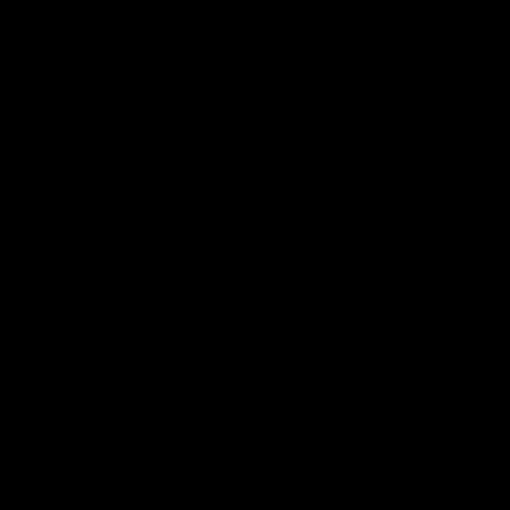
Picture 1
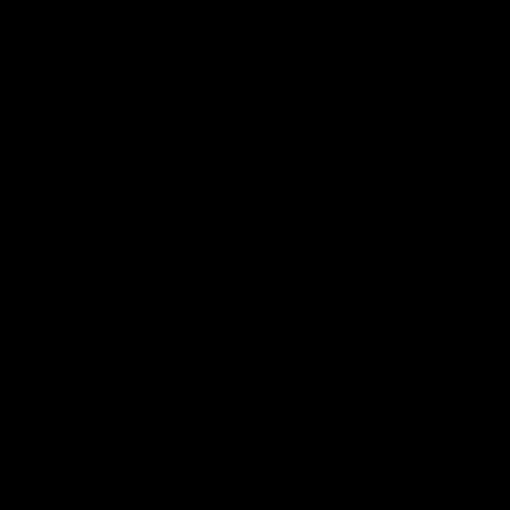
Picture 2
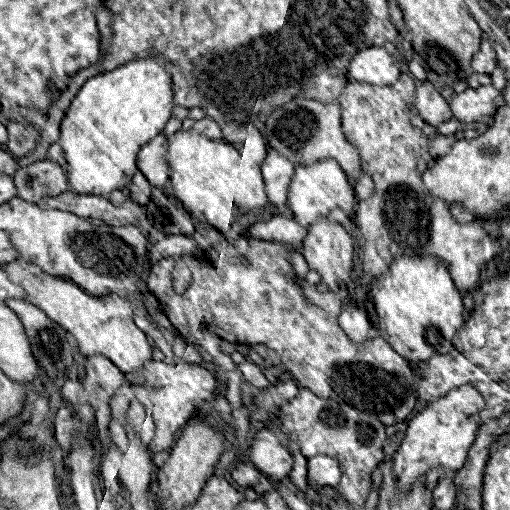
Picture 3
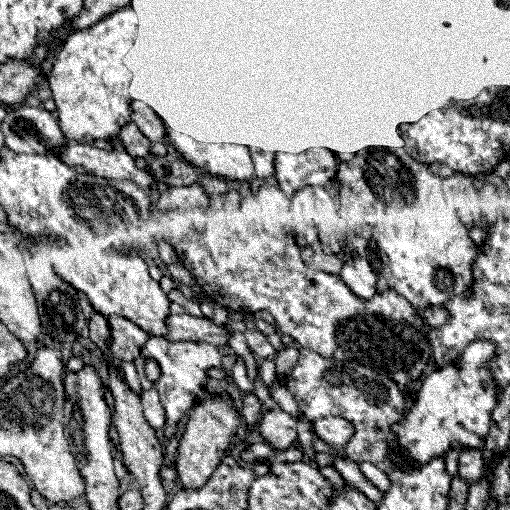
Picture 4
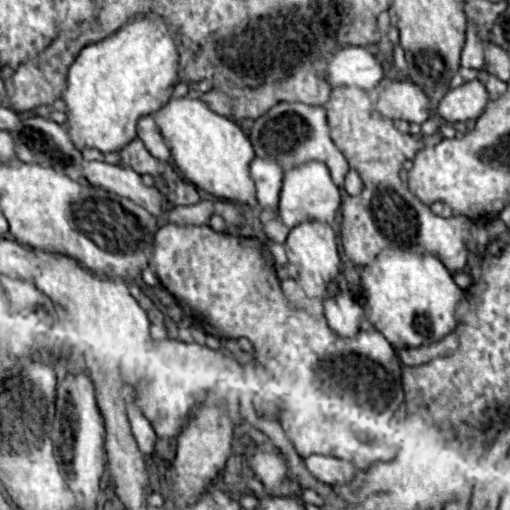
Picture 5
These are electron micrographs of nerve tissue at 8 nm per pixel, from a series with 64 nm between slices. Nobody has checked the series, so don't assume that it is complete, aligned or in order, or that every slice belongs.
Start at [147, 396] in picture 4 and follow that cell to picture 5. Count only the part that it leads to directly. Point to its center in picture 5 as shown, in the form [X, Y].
[146, 437]

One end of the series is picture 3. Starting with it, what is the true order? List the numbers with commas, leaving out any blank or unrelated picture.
3, 4, 5

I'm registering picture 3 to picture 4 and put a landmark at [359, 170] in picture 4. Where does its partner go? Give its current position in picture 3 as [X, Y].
[379, 211]

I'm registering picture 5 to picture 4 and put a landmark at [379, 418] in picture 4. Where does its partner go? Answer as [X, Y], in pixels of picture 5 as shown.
[368, 458]

